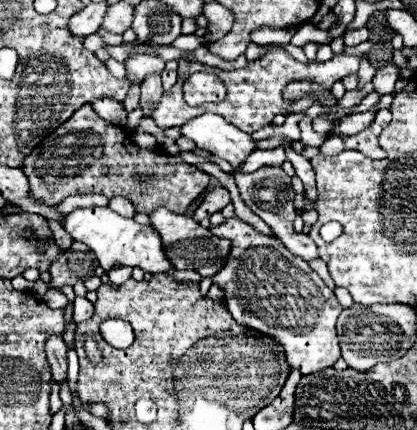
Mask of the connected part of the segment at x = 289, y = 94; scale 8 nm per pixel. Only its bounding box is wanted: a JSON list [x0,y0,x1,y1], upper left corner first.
[284,83,308,101]

